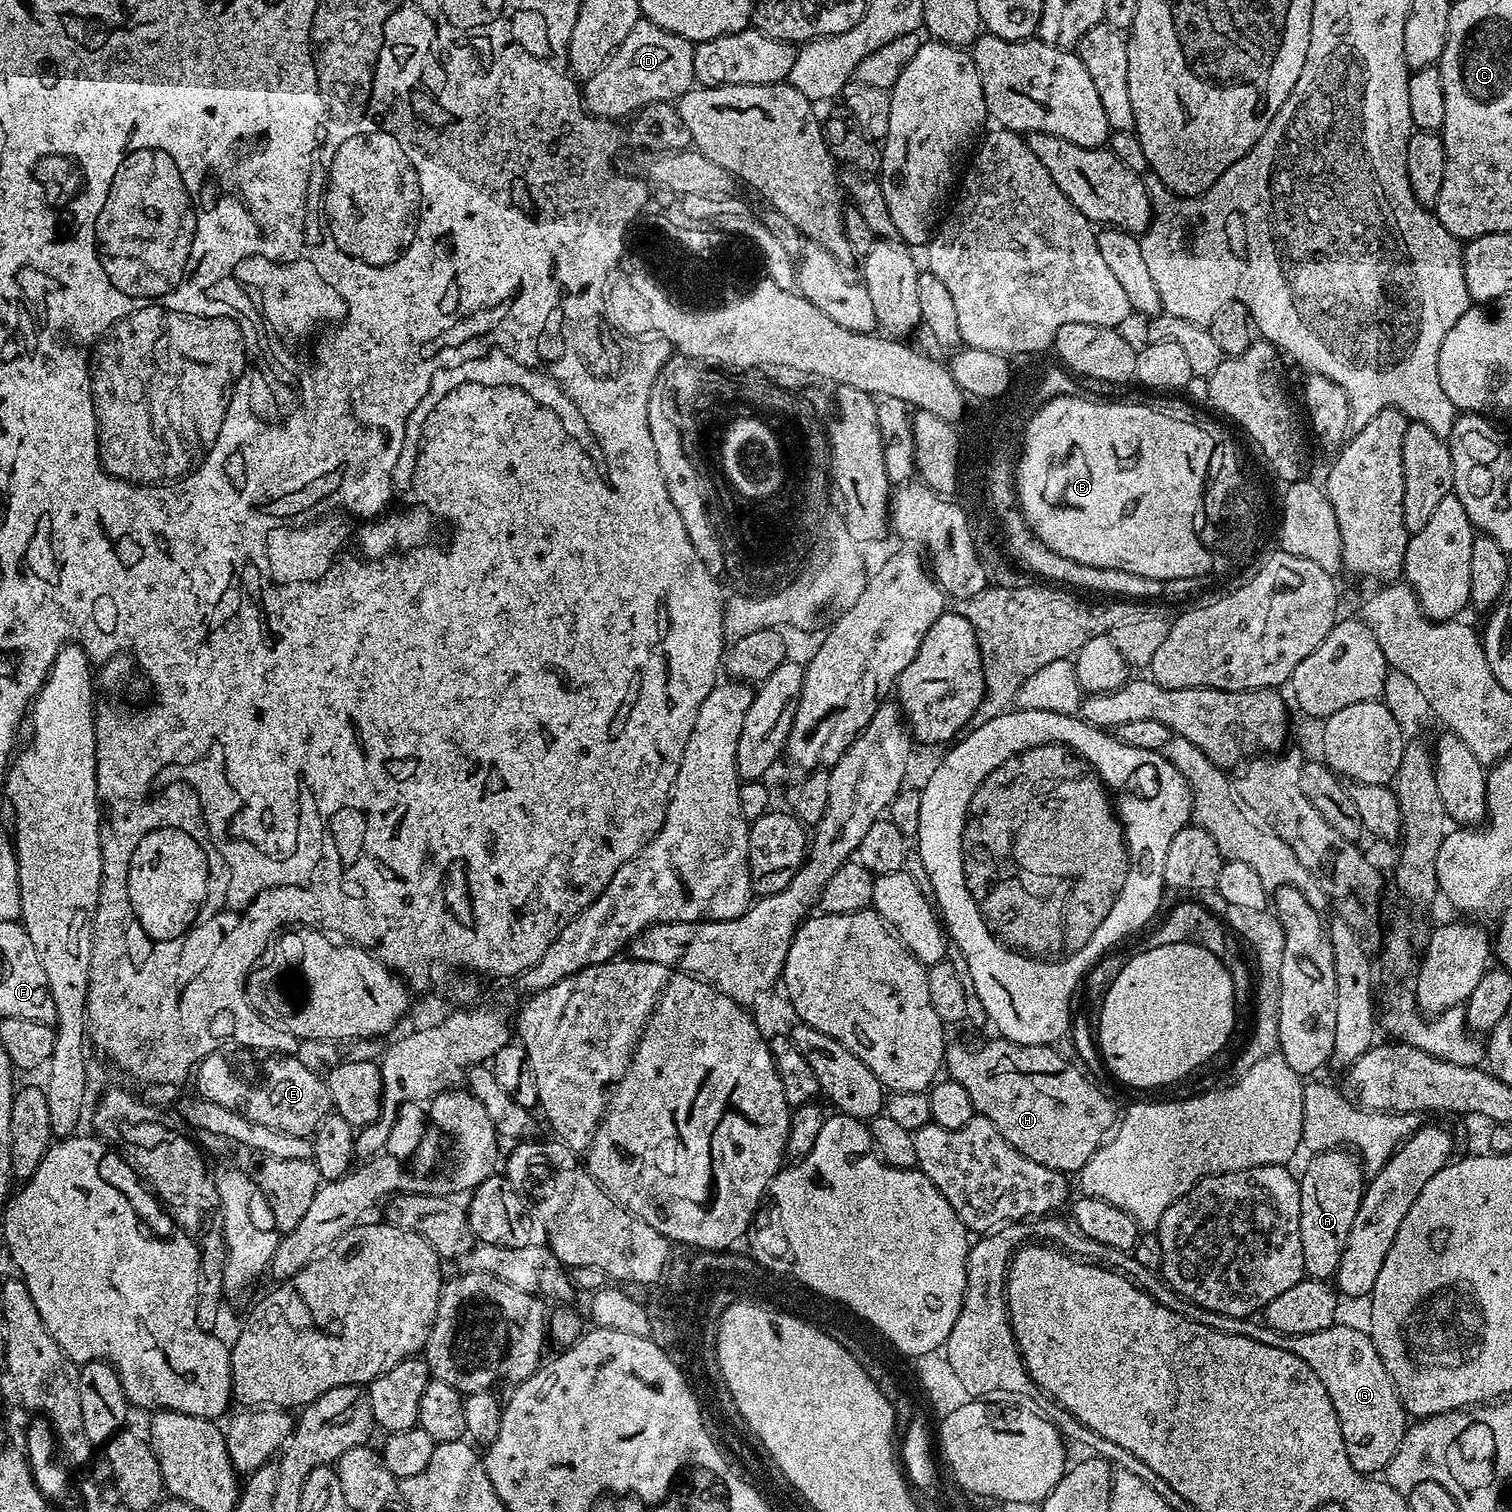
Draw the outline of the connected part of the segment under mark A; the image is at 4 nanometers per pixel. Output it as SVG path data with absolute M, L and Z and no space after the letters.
M1343 1147L1317 1152L1311 1159L1305 1166L1304 1173L1301 1171L1298 1176L1302 1258L1304 1271L1311 1279L1328 1282L1335 1277L1338 1262L1346 1246L1346 1238L1350 1238L1350 1226L1354 1226L1354 1214L1358 1214L1358 1206L1364 1193L1366 1169L1359 1155Z

